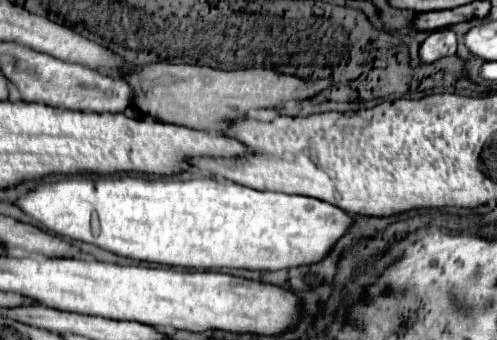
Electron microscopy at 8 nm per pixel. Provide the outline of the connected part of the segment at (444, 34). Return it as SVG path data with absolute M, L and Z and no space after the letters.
M438 29L428 35L428 39L420 45L420 59L424 63L432 63L444 55L454 55L458 45L458 37L452 29Z

